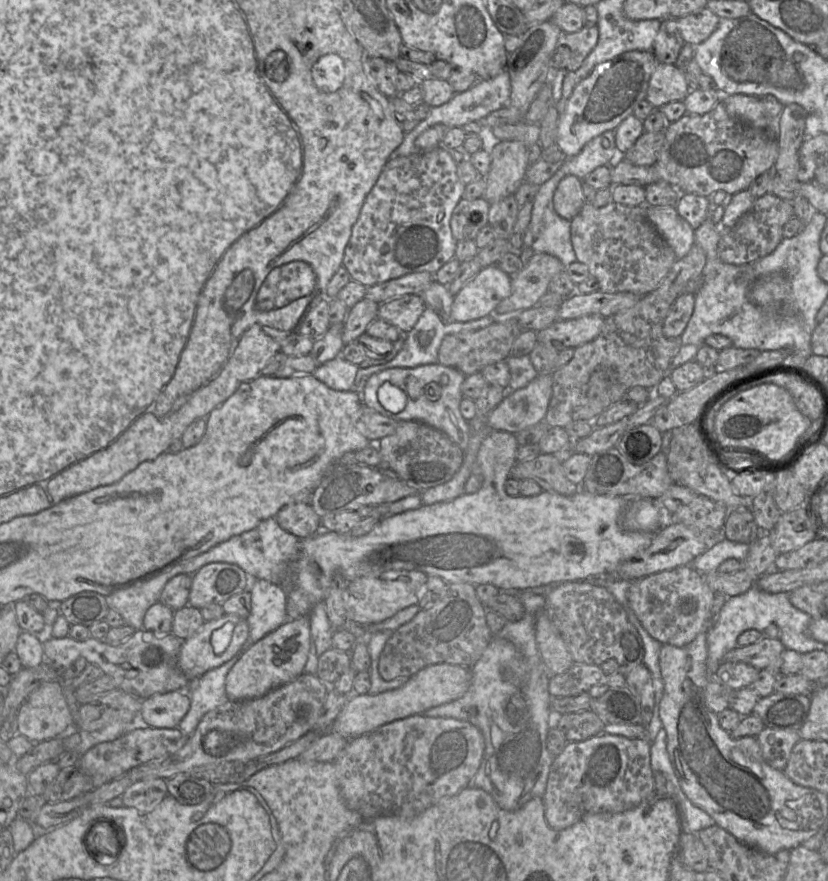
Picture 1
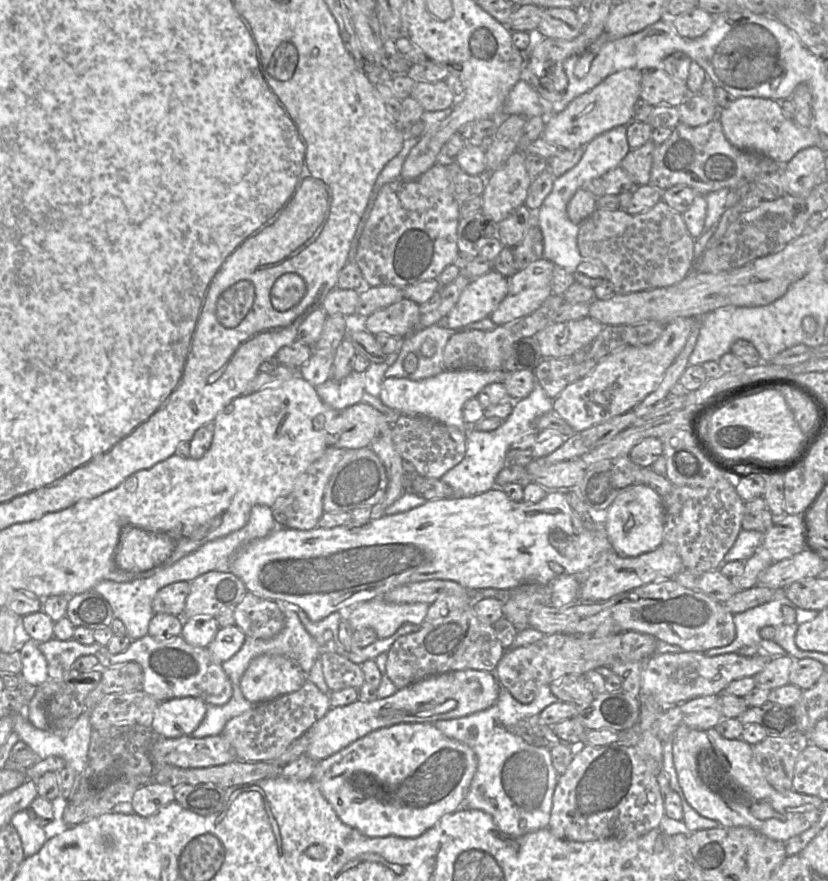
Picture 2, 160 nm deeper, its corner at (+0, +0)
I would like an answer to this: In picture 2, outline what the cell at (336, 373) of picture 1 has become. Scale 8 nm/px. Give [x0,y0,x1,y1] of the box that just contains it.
[315,371,365,411]

